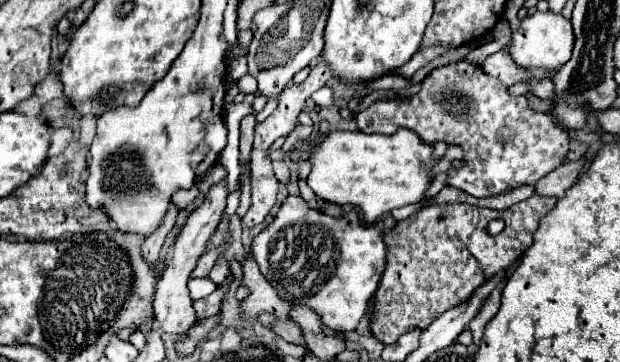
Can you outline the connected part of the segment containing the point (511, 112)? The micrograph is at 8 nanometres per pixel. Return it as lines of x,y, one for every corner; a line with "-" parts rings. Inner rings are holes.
465,60
433,68
421,82
421,90
417,94
405,100
377,100
367,110
359,112
355,120
361,132
393,134
399,126
403,126
411,128
427,144
445,142
447,146
459,146
463,150
463,166
449,168
447,184
477,198
495,196
521,184
535,184
539,178
555,170
569,150
569,132
555,122
551,114
533,110
525,96
511,96
503,82
497,82
497,78
485,74
481,66

